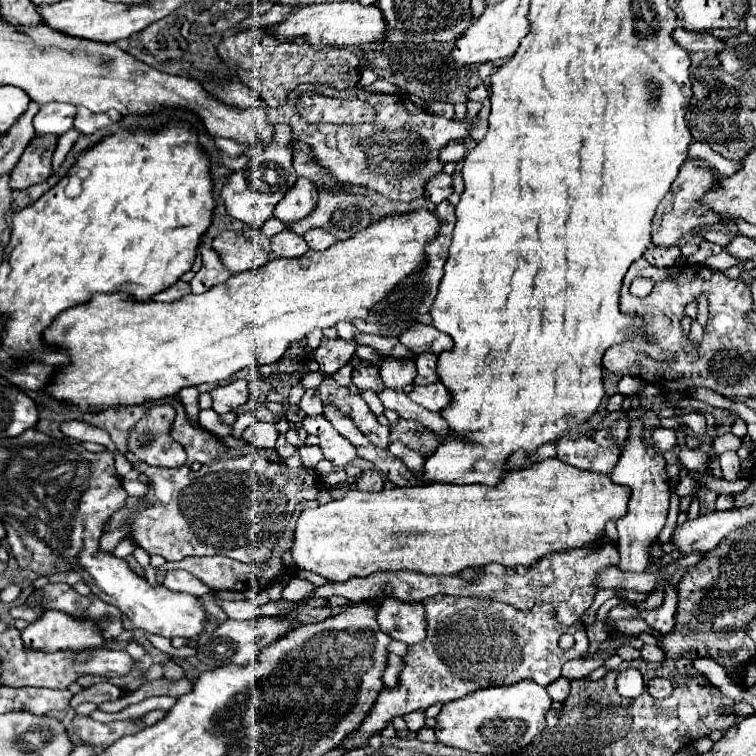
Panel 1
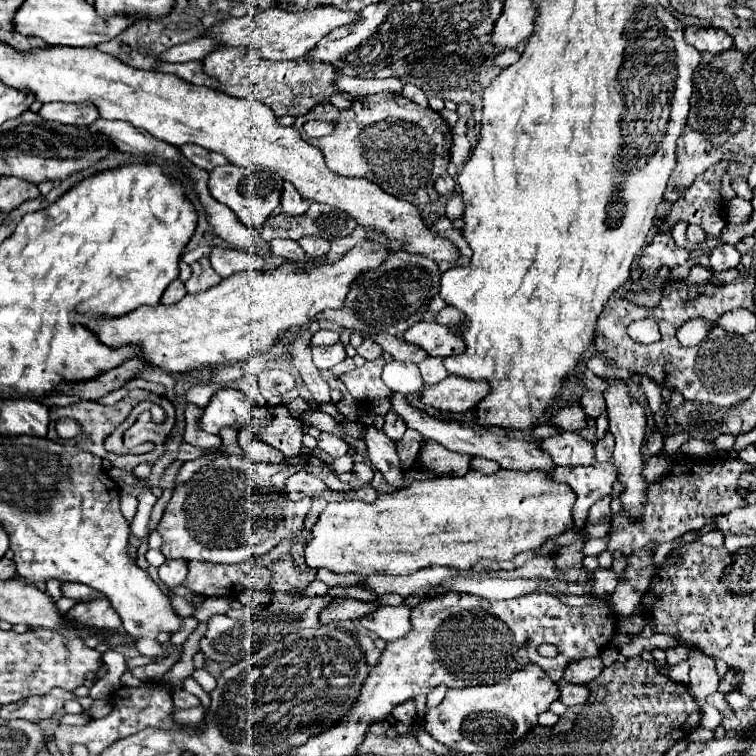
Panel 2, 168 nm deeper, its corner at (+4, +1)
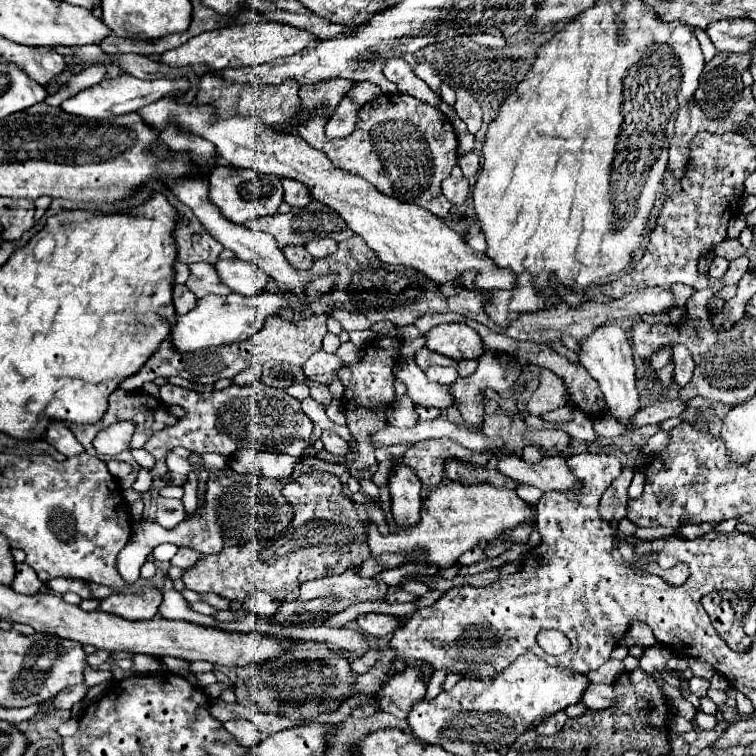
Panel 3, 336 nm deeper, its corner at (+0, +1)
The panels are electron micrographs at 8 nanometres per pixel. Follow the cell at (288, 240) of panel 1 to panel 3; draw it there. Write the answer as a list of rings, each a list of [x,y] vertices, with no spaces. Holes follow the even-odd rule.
[[[288,245],[282,249],[286,259],[296,267],[296,269],[310,269],[312,267],[312,255],[304,249],[304,247],[296,247],[296,245]]]

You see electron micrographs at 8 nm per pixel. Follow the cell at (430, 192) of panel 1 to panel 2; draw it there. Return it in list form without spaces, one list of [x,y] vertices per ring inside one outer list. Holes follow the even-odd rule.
[[[442,175],[442,177],[436,179],[436,185],[434,185],[434,187],[436,187],[436,191],[438,191],[440,195],[452,195],[456,183],[454,183],[454,179],[452,179],[450,175]]]

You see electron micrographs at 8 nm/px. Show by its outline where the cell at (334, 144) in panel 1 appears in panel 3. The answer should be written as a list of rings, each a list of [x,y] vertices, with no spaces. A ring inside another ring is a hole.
[[[402,93],[380,95],[358,111],[356,129],[344,139],[324,135],[324,119],[314,117],[298,127],[298,135],[324,151],[330,161],[370,181],[378,191],[406,203],[416,203],[436,217],[444,217],[452,203],[442,195],[440,183],[458,163],[458,139],[450,119],[436,107]]]

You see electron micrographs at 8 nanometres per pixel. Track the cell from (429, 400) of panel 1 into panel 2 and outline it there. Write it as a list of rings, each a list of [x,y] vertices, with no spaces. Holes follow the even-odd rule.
[[[448,375],[436,385],[425,384],[424,391],[426,393],[422,393],[422,403],[452,413],[464,413],[474,409],[490,393],[486,381],[468,381],[466,377],[456,375]]]

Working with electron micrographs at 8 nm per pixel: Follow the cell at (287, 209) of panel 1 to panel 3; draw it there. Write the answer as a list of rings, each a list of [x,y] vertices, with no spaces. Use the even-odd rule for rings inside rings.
[[[282,179],[282,187],[284,187],[284,201],[290,207],[306,207],[312,201],[312,197],[310,197],[304,183]]]

